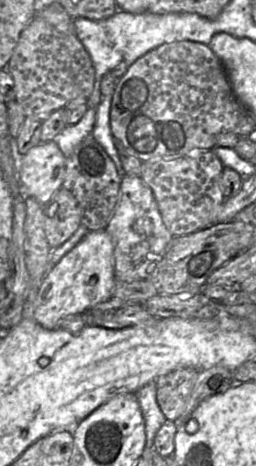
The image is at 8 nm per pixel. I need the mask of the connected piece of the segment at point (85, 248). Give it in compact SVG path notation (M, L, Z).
M90 231L69 251L44 278L38 291L35 320L45 329L58 327L61 319L83 314L114 295L114 245L111 236L102 231Z

